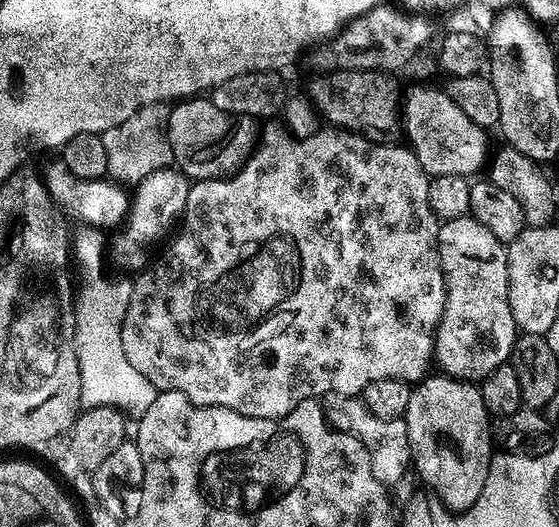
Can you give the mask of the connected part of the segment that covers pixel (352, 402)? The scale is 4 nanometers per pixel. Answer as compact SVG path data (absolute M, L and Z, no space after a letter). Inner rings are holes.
M328 392L323 397L323 407L325 416L329 419L329 425L338 428L343 434L351 434L359 442L363 442L363 446L369 451L369 457L371 458L371 471L375 473L375 478L379 478L381 484L394 486L393 484L399 483L404 478L405 471L410 471L413 455L411 454L411 442L407 438L407 426L404 419L375 418L375 414L371 414L371 410L367 410L361 396L348 396L338 392Z

